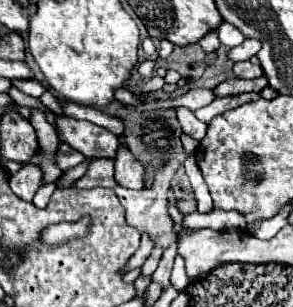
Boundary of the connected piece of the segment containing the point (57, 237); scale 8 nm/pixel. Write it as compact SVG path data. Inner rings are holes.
M80 217L78 221L74 223L58 223L58 225L48 225L44 229L44 233L40 235L40 241L44 245L60 245L60 243L66 243L70 239L80 239L88 233L88 227L90 227L90 219L88 217Z

